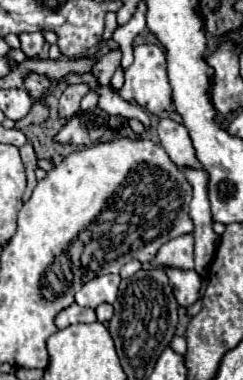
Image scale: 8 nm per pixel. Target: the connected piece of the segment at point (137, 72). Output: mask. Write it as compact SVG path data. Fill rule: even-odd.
M142 44L134 48L134 62L124 74L126 82L120 96L128 102L138 102L152 114L172 110L170 84L166 76L166 56L156 44Z

